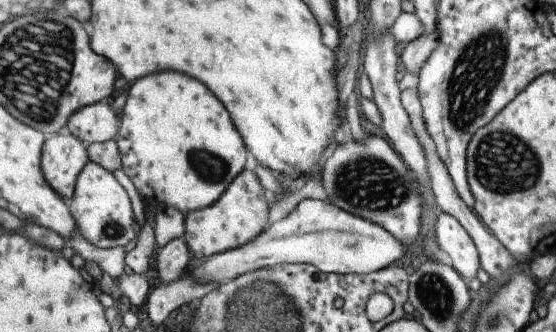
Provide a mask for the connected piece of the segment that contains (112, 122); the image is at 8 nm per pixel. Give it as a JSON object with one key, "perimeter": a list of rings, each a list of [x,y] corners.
{"perimeter":[[[105,101],[85,106],[80,111],[74,112],[67,128],[87,145],[91,142],[108,142],[117,139],[116,134],[119,134],[118,118]]]}

